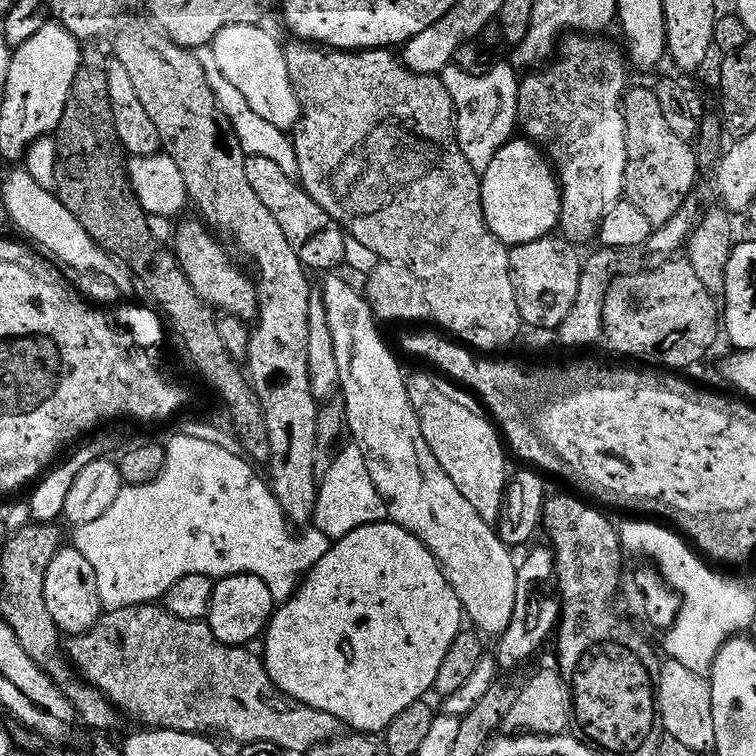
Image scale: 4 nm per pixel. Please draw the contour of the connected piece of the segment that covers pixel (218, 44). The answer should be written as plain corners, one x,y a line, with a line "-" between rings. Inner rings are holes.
231,24
218,33
210,45
218,70
243,94
246,102
270,126
291,133
300,121
300,103
294,94
290,74
286,70
284,48
260,24

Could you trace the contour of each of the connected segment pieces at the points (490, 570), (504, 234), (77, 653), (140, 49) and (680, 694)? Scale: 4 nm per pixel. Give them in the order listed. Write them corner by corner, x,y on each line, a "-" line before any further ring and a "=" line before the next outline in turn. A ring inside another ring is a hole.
328,274
323,277
322,303
326,318
330,322
330,336
334,338
340,392
342,402
346,406
348,432
353,436
351,439
364,451
370,478
387,504
387,515
391,523
417,536
428,547
430,554
434,554
454,594
460,600
465,617
470,624
472,620
471,627
479,630
485,637
498,638
506,630
506,626
510,626
510,618
514,618
517,561
515,559
512,561
513,553
507,544
501,542
497,529
486,523
478,514
478,510
474,510
474,506
470,506
470,502
466,502
466,498
458,494
458,486
454,486
446,470
438,466
438,458
434,458
422,434
418,414
410,402
406,372
400,369
395,354
388,349
388,344
380,333
381,325
372,312
365,293
355,292
342,277
336,275
340,274
=
513,138
494,154
494,162
486,166
480,178
482,190
482,210
486,218
486,226
503,244
515,246
534,242
543,236
553,235
560,223
560,182
556,173
541,149
527,138
=
156,602
105,611
94,628
71,637
66,644
66,655
75,671
87,683
96,685
121,713
128,715
129,712
134,719
144,723
141,725
152,730
165,728
197,734
225,732
230,739
237,740
237,745
274,742
274,746
282,746
288,754
311,753
319,744
341,735
342,725
334,714
314,710
314,706
290,698
270,678
263,659
248,651
252,650
218,642
214,630
210,630
205,621
178,618
=
151,23
148,24
126,25
116,36
114,58
118,62
122,62
122,67
130,74
130,79
134,85
134,91
138,93
138,99
142,102
142,106
146,106
146,114
150,114
150,119
154,121
154,126
158,129
163,155
174,158
175,164
178,165
178,171
182,173
182,182
186,182
188,199
194,205
194,208
196,204
197,210
201,212
197,213
199,213
204,223
207,224
213,232
219,234
221,237
229,236
229,238
240,247
241,254
249,256
249,258
252,259
253,266
256,267
257,273
255,272
255,275
258,277
260,307
254,321
254,327
251,329
252,341
250,342
250,350
248,351
248,358
246,361
246,375
248,379
252,381
252,389
258,394
258,398
262,398
262,410
266,410
266,430
270,430
270,454
272,455
270,461
273,476
273,480
270,480
272,492
276,496
277,502
282,506
284,517
288,519
289,524
293,526
299,526
299,524
311,525
316,510
318,491
318,477
314,474
314,450
316,449
318,414
320,413
320,408
318,407
318,401
314,398
314,394
310,390
310,354
308,353
308,347
310,346
310,314
312,313
314,297
312,297
312,288
308,285
309,273
306,271
302,261
298,258
298,254
294,254
294,249
290,247
290,242
286,242
286,234
282,234
282,226
278,226
278,221
275,220
274,214
270,214
270,210
266,210
265,204
258,199
258,194
254,194
254,190
250,187
250,181
246,178
246,162
248,161
248,157
245,156
242,150
242,142
238,142
238,134
234,134
230,122
224,116
219,102
216,101
216,95
210,86
206,70
200,64
199,55
197,55
195,51
187,48
179,48
178,45
173,42
171,38
164,35
159,28
153,26
=
665,659
658,673
656,706
663,731
667,735
678,738
678,742
702,754
711,753
715,749
712,686
704,676
694,674
694,670
686,670
682,662

